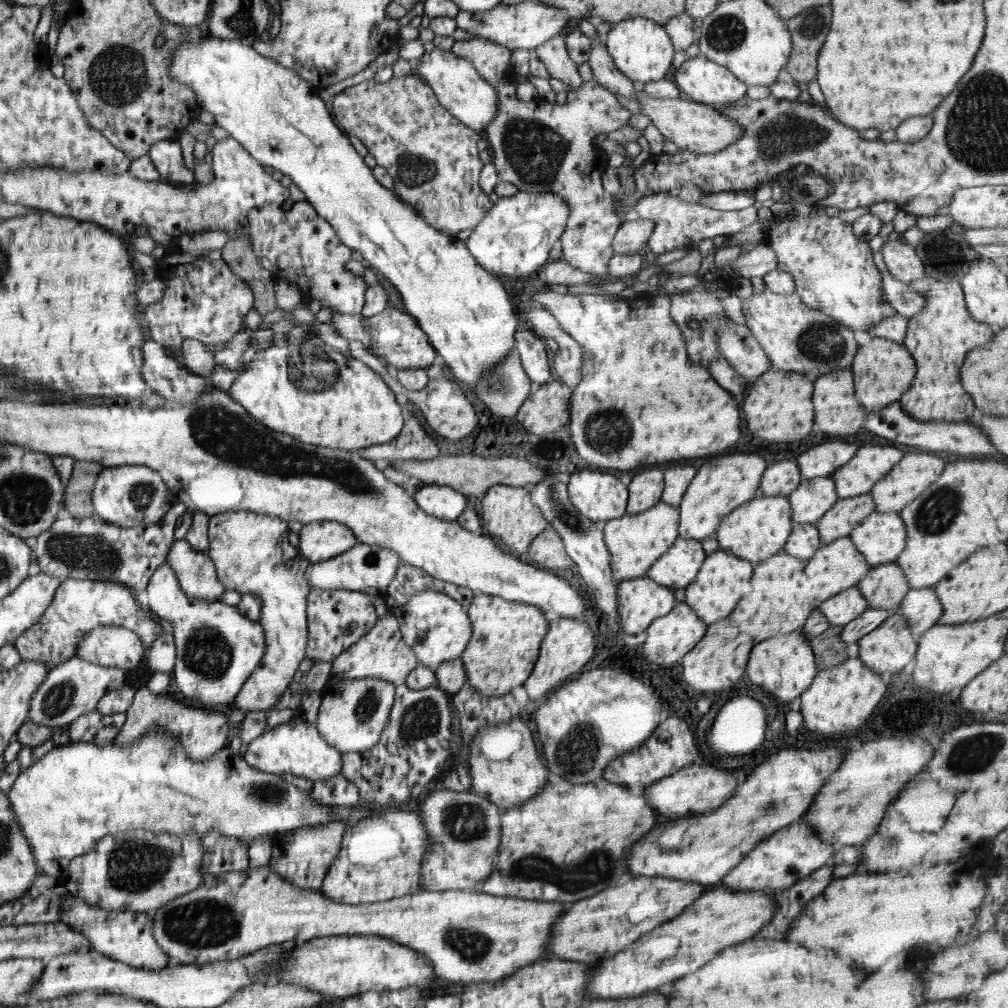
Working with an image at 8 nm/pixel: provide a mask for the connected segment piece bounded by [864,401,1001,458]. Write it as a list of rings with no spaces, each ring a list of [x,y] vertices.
[[[899,401],[888,404],[884,410],[880,412],[872,412],[867,414],[866,424],[864,424],[864,432],[868,432],[868,436],[882,436],[900,444],[908,444],[908,446],[918,446],[922,450],[932,450],[932,453],[939,452],[956,452],[962,456],[976,456],[976,458],[993,458],[1000,456],[999,450],[990,443],[990,439],[986,437],[986,432],[980,430],[978,426],[964,422],[920,422],[910,418],[901,408]]]

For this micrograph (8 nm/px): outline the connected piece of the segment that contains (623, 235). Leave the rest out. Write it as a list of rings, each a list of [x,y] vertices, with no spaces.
[[[649,218],[622,222],[612,241],[613,252],[615,254],[627,254],[642,250],[646,246],[654,227],[655,222]]]

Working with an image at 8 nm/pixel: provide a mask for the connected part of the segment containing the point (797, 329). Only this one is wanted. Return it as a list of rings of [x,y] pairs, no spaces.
[[[766,286],[760,294],[753,294],[741,301],[747,327],[756,337],[773,368],[786,373],[803,374],[812,382],[820,375],[835,370],[851,370],[853,358],[860,346],[854,337],[854,331],[825,312],[804,304],[798,293],[785,295]]]

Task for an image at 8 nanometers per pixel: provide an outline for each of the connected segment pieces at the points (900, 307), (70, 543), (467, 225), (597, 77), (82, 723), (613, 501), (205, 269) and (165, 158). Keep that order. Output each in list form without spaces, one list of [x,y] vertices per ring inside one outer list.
[[[881,250],[873,254],[872,258],[878,271],[880,271],[883,296],[885,296],[885,300],[892,306],[896,314],[904,318],[910,318],[918,314],[925,305],[923,295],[918,291],[914,291],[914,289],[910,289],[908,284],[891,275],[886,264],[884,264]]]
[[[178,499],[159,522],[124,527],[108,523],[96,514],[79,518],[62,505],[58,520],[46,532],[27,540],[27,545],[31,547],[34,559],[38,559],[37,569],[41,573],[64,580],[121,582],[136,595],[137,600],[137,595],[147,590],[151,577],[167,564],[168,553],[175,544],[175,526],[186,512],[187,506]]]
[[[413,73],[402,78],[394,76],[384,83],[376,83],[374,79],[362,81],[334,95],[330,101],[330,109],[339,128],[349,137],[358,138],[366,146],[370,156],[376,159],[378,166],[386,168],[393,178],[395,195],[422,216],[430,226],[451,234],[470,230],[494,206],[479,185],[483,163],[478,153],[484,146],[484,135],[450,114],[418,74]]]
[[[591,35],[591,51],[588,64],[592,67],[593,79],[610,92],[621,94],[626,98],[635,98],[636,86],[632,80],[620,73],[610,58],[607,44],[599,37]]]
[[[94,710],[83,714],[70,725],[52,727],[53,734],[40,746],[30,747],[32,760],[38,760],[58,744],[88,742],[98,746],[110,745],[118,732],[118,716],[103,715]]]
[[[584,470],[572,474],[567,486],[576,510],[594,522],[620,518],[627,512],[628,487],[609,473]]]
[[[172,242],[157,262],[157,274],[152,276],[163,281],[165,289],[156,302],[143,307],[153,341],[161,344],[183,367],[181,344],[188,338],[200,340],[212,354],[229,346],[230,340],[240,332],[244,316],[255,306],[255,296],[252,296],[249,284],[236,276],[224,260],[180,252]]]
[[[178,140],[155,142],[147,155],[161,174],[160,180],[171,182],[174,186],[190,186],[196,183],[194,171],[184,167],[184,157]]]

